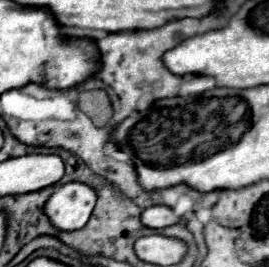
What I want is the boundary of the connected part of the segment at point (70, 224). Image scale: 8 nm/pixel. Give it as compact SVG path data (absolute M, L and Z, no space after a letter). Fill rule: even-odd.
M65 183L43 205L43 213L59 231L83 229L89 221L97 195L85 183Z

